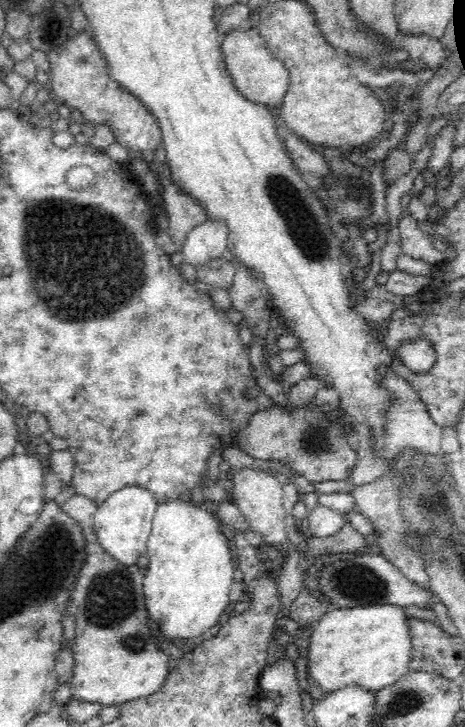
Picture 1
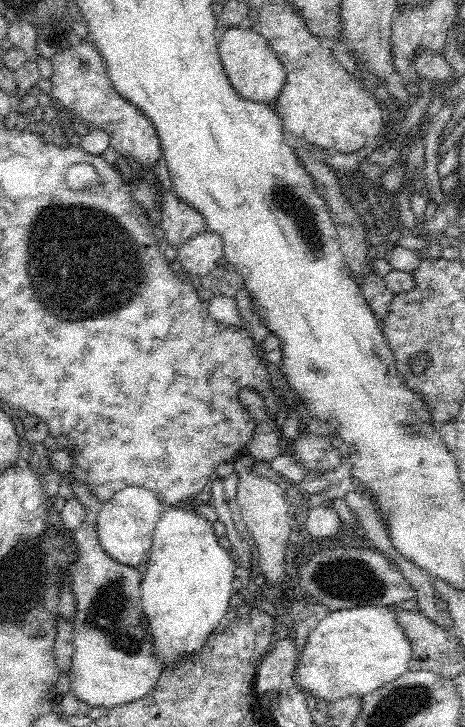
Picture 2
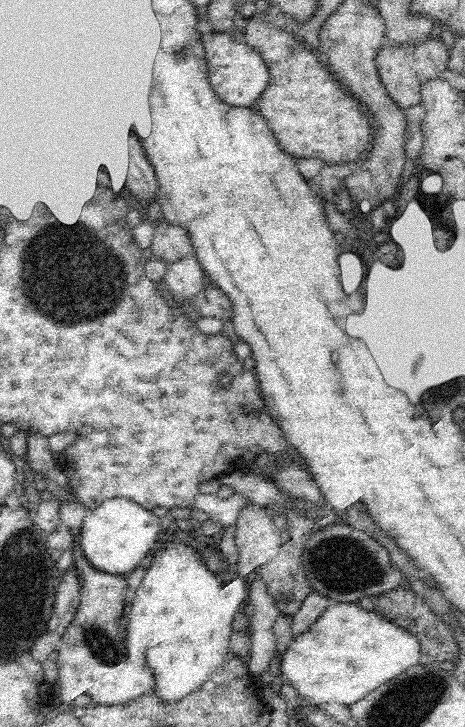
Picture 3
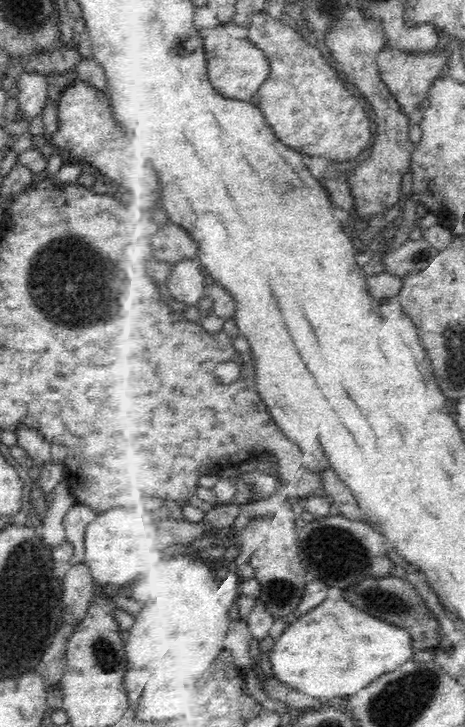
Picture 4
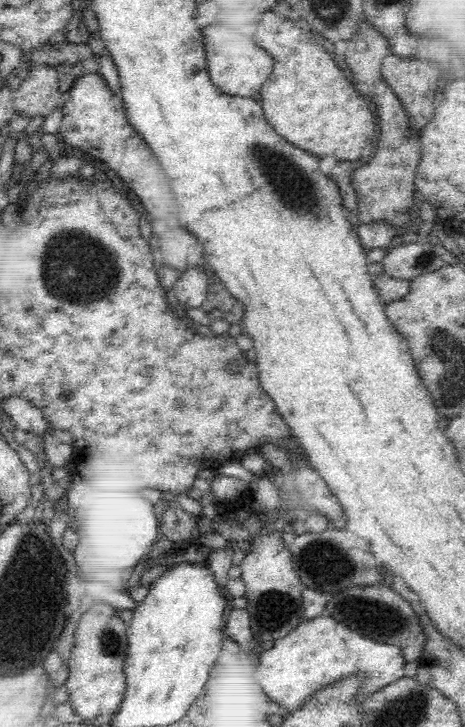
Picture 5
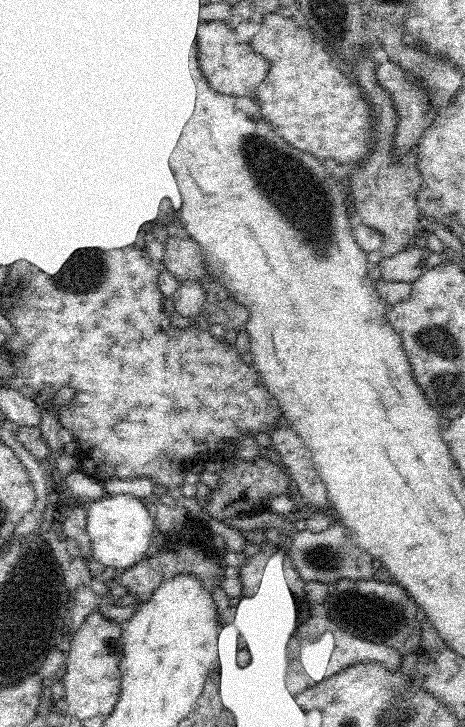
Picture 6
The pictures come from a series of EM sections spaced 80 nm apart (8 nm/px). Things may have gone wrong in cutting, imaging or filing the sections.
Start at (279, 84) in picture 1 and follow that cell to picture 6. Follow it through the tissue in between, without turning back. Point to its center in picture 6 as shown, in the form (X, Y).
(232, 67)

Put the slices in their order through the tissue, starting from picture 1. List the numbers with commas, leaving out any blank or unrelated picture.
1, 2, 3, 4, 5, 6

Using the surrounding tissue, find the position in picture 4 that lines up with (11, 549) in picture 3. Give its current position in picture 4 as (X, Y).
(15, 557)

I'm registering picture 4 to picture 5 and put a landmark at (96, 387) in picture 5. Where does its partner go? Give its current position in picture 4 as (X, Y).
(91, 403)

